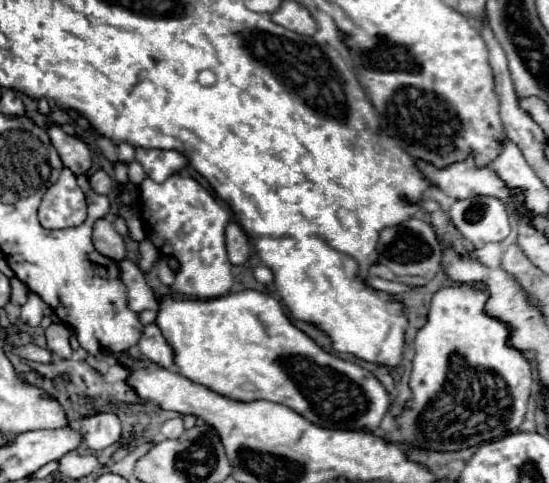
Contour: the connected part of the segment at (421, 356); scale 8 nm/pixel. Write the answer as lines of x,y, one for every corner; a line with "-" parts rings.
450,285
432,297
428,323
416,333
414,339
416,355
408,381
412,397
404,403
402,413
392,419
394,429
384,433
386,443
396,443
404,451
460,451
500,439
520,427
532,391
532,369
520,351
506,345
508,329
484,313
486,299
488,295
476,285

